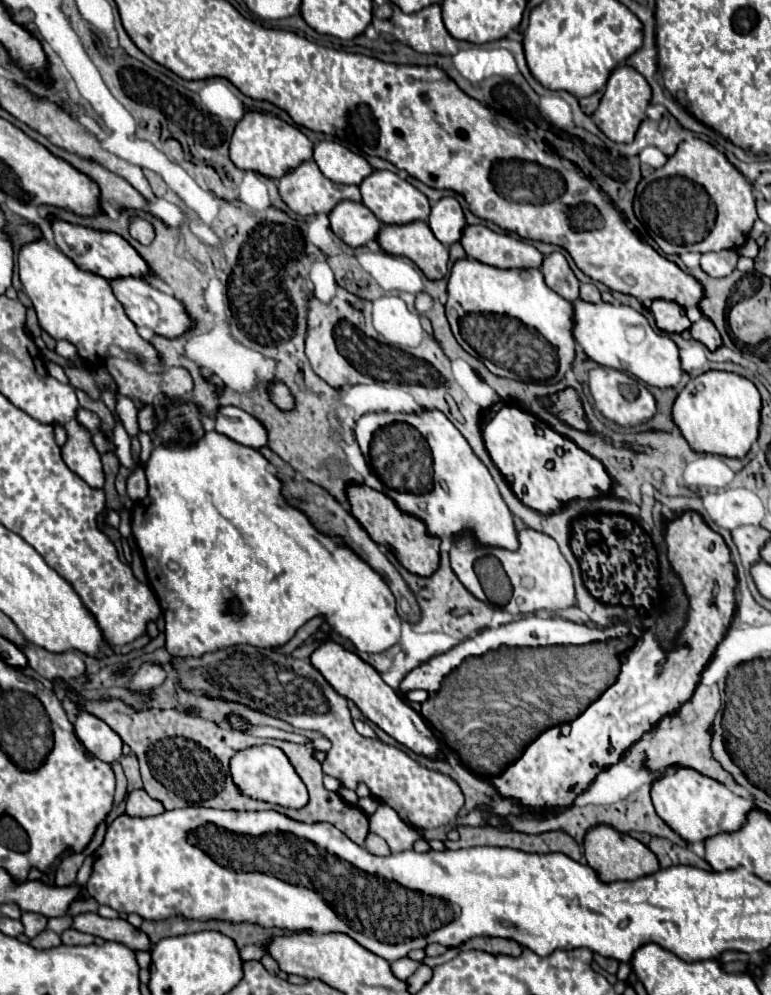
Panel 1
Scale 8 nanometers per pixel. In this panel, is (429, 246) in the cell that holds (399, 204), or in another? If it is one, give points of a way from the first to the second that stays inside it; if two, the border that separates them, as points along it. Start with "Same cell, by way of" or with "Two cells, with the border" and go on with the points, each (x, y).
Two cells, with the border (381, 224), (387, 223), (388, 225), (403, 225), (404, 223), (411, 223), (412, 221), (427, 221)

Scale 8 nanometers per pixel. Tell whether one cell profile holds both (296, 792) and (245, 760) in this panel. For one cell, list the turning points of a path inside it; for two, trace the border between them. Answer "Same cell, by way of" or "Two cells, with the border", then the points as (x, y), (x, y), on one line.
Same cell, by way of (272, 768)

